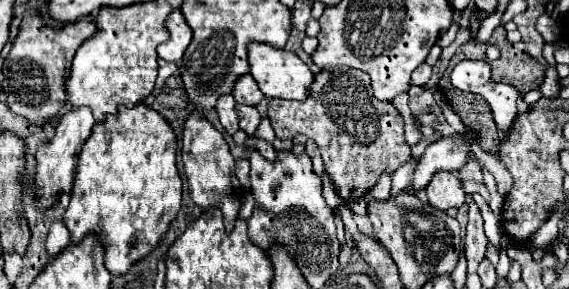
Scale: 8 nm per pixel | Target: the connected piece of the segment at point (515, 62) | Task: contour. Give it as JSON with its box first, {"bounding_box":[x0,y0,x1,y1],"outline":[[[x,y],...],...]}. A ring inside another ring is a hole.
{"bounding_box":[491,26,545,92],"outline":[[[503,26],[495,28],[491,44],[497,46],[501,52],[501,56],[495,62],[491,62],[493,82],[511,84],[519,92],[529,92],[543,84],[545,68],[539,62],[533,62],[523,42],[509,44],[507,32]]]}

